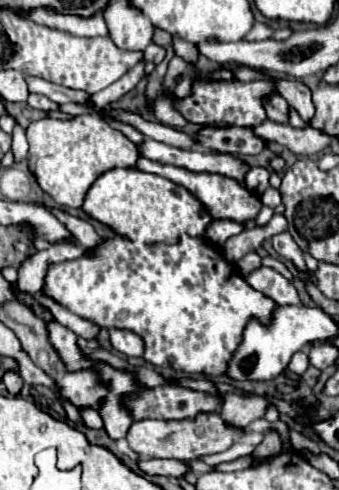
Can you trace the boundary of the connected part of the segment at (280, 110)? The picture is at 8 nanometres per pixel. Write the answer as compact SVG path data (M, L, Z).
M270 93L264 99L264 109L266 109L270 121L276 121L276 123L286 123L288 121L288 103L282 95Z

